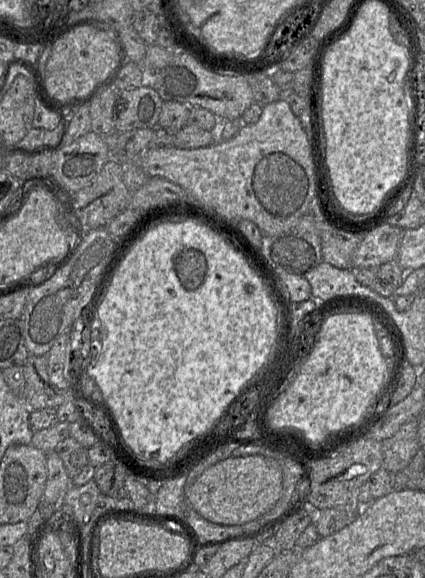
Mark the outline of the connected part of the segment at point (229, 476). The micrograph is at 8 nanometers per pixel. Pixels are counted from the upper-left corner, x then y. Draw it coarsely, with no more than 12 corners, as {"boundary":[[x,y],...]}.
{"boundary":[[230,457],[187,488],[206,520],[251,522],[281,497],[279,462]]}

